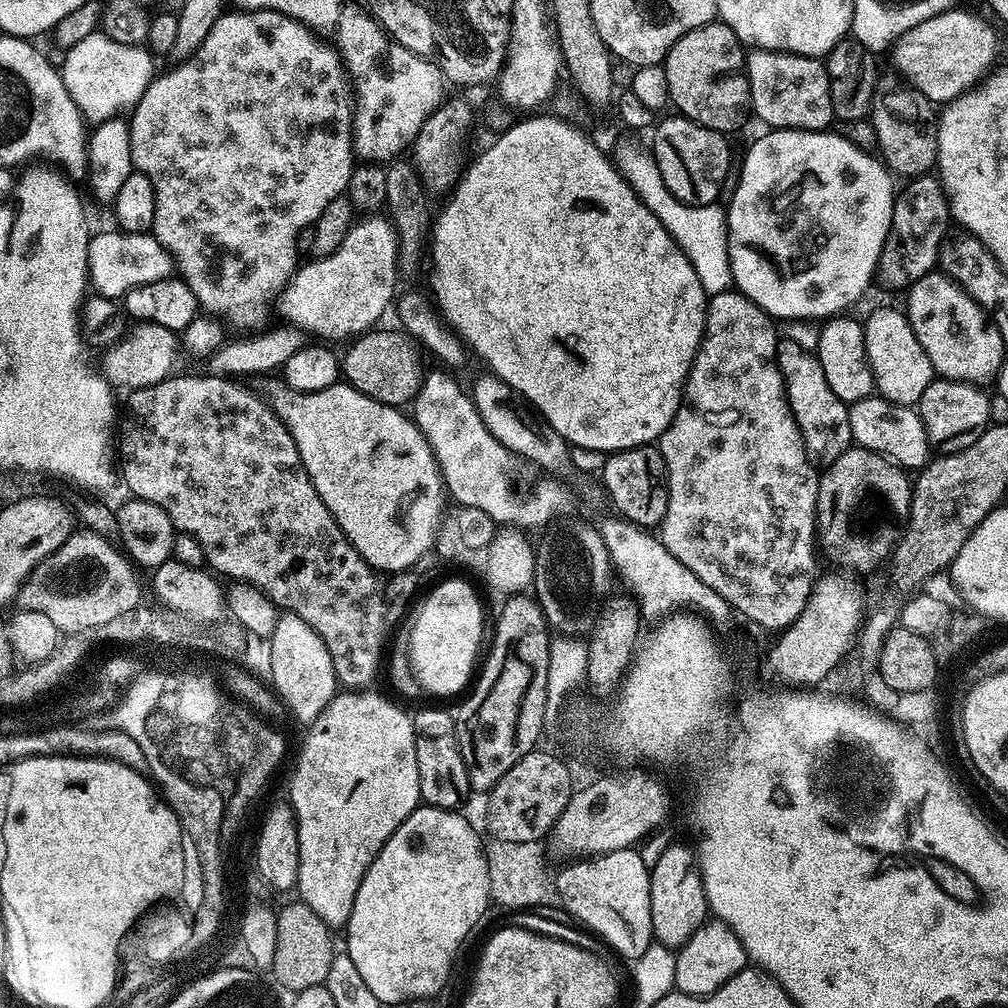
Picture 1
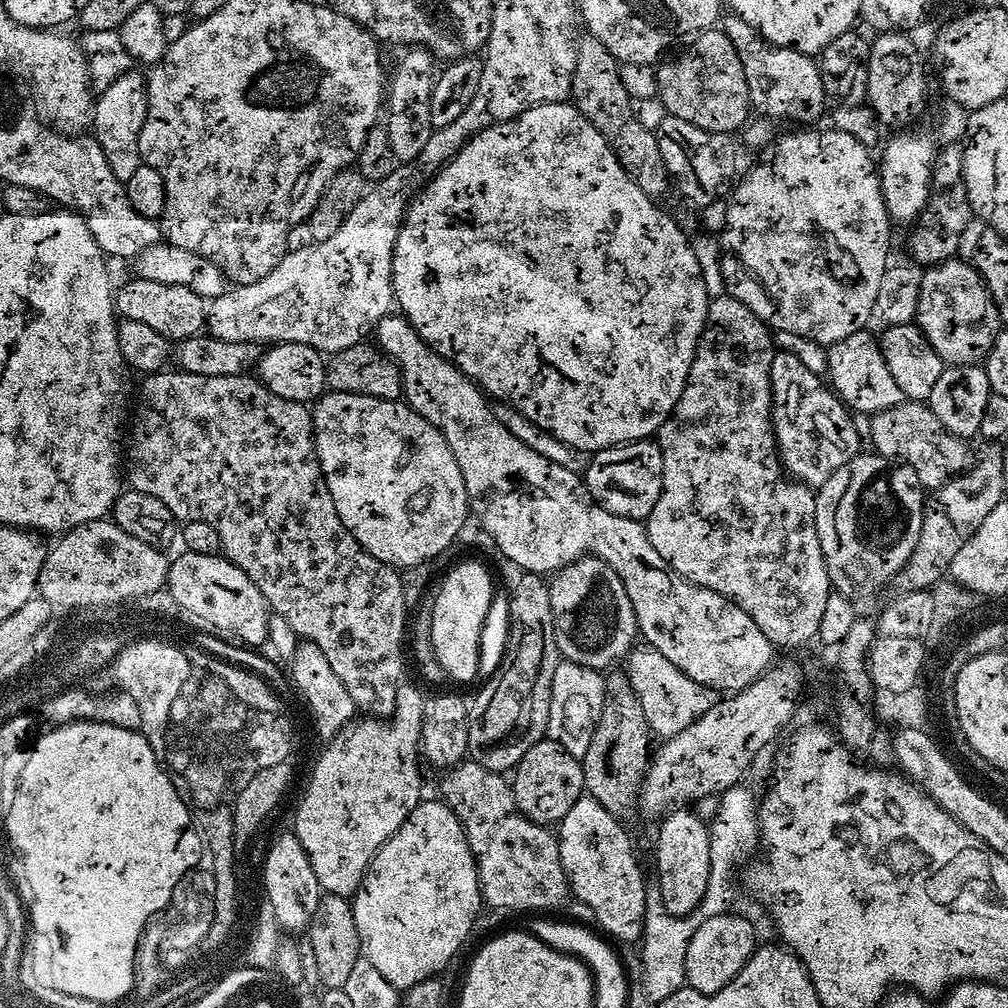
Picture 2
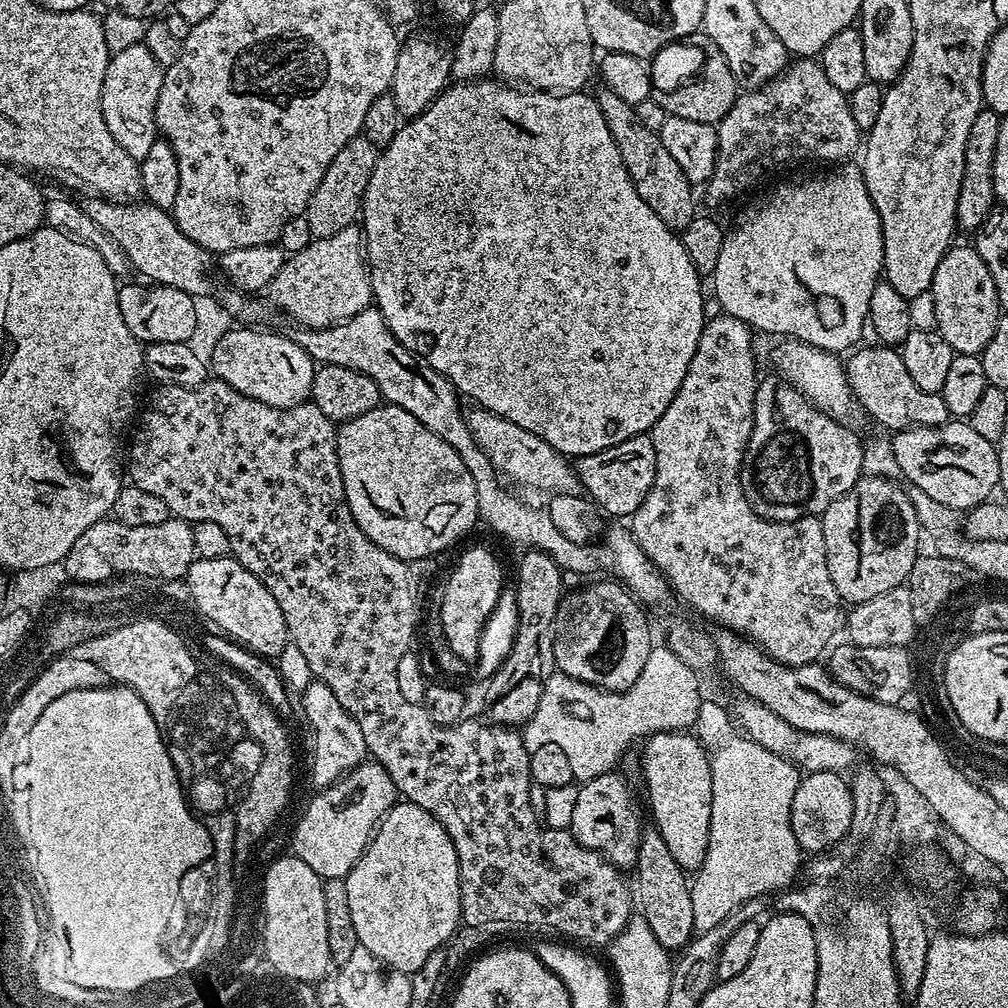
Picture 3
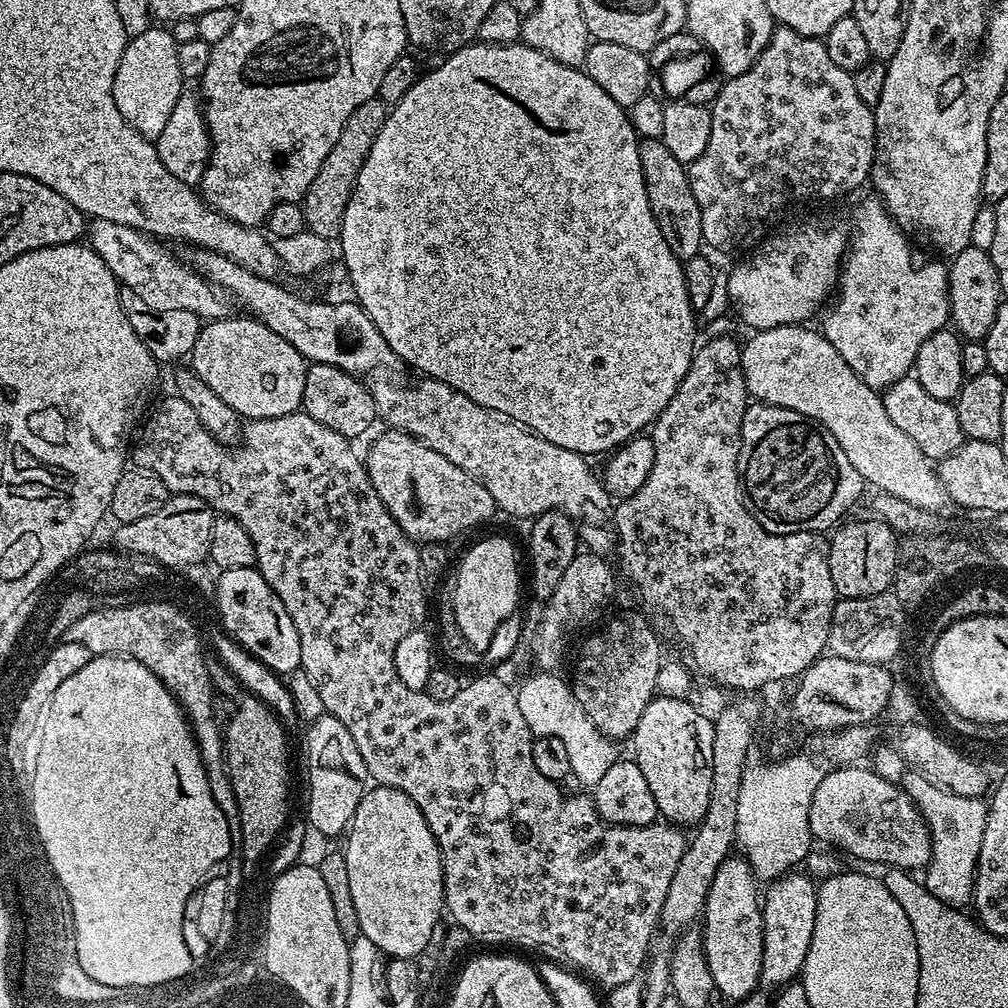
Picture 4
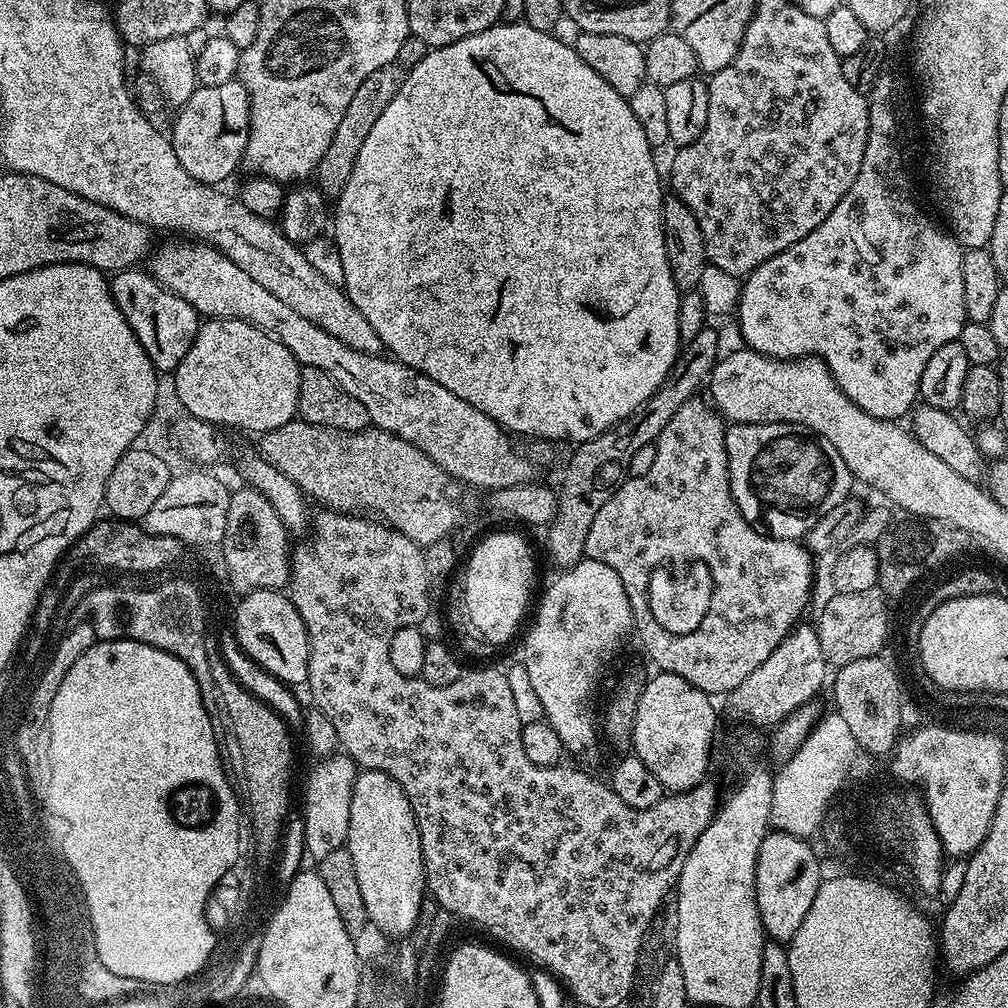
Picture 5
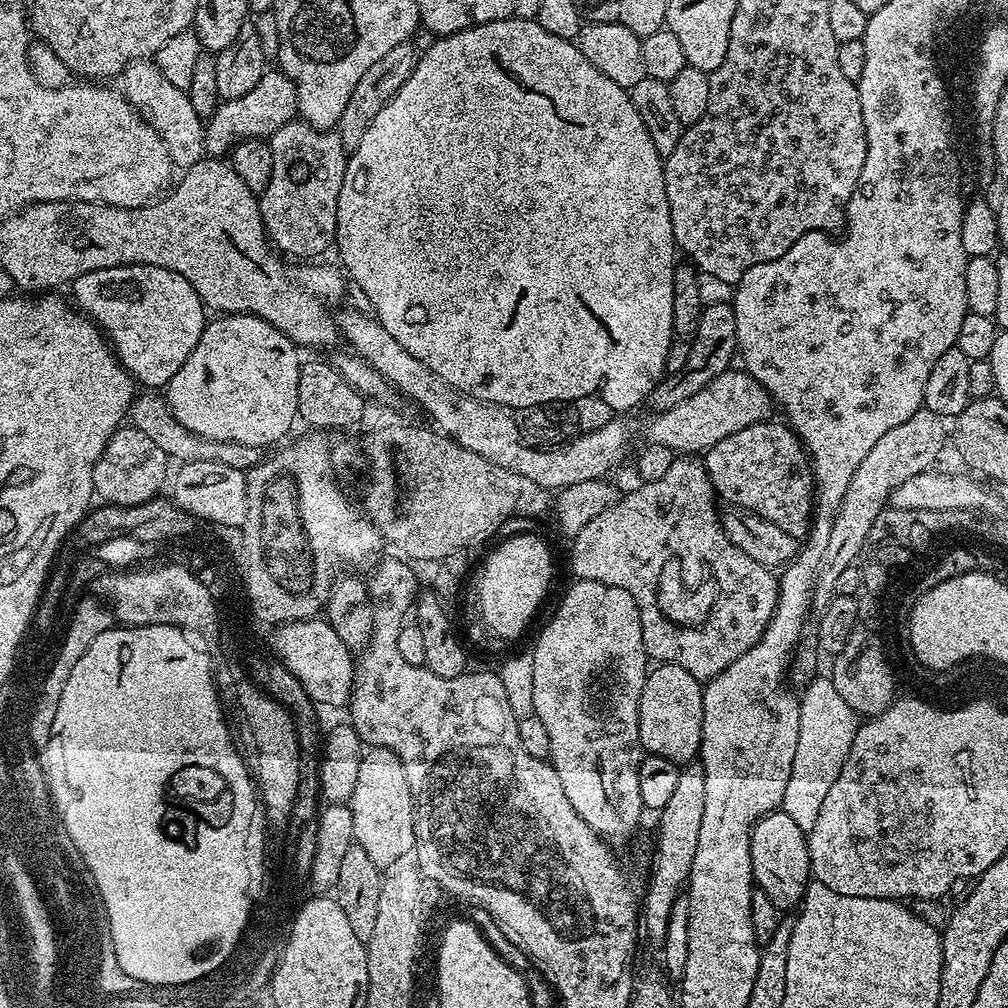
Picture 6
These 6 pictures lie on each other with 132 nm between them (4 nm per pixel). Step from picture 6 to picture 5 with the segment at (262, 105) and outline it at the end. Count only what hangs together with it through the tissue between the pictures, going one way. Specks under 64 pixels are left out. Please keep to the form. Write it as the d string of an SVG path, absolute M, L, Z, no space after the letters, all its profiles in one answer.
M239 79L222 82L222 86L197 86L177 112L180 113L170 131L170 139L178 162L182 162L182 170L203 184L223 185L223 180L230 179L244 159L250 126L248 91Z

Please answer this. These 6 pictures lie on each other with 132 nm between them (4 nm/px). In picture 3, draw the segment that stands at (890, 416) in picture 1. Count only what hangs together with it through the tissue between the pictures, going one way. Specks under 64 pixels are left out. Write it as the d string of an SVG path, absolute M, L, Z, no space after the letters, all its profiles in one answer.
M949 420L938 427L914 427L904 429L891 437L894 458L900 467L901 477L910 486L923 490L929 497L951 508L954 512L966 512L985 503L1000 486L1000 454L997 445L991 444L975 433L966 420Z

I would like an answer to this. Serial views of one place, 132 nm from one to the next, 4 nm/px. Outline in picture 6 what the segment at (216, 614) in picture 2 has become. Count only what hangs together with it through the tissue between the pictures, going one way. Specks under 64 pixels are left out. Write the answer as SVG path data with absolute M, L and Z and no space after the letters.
M324 618L295 620L279 624L271 629L272 648L275 659L302 682L302 690L317 705L333 704L343 709L352 698L352 670L354 656L342 639Z

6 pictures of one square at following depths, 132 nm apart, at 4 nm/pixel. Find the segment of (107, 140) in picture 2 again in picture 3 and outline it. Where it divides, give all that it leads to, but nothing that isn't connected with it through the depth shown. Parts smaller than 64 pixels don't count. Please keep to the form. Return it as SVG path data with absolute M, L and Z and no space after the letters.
M143 42L111 53L108 58L106 78L102 82L102 118L106 118L106 130L114 134L114 142L138 162L150 154L150 146L158 138L156 107L164 70L165 65L156 61Z

